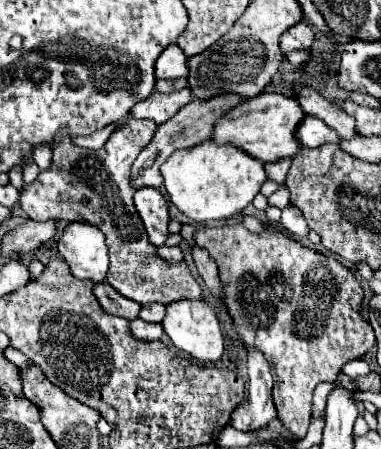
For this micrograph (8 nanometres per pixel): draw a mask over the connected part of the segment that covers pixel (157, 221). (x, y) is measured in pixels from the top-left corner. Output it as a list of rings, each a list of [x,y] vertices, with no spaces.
[[[142,189],[134,195],[134,207],[146,227],[148,239],[152,245],[164,245],[168,237],[168,205],[166,199],[156,189]]]

